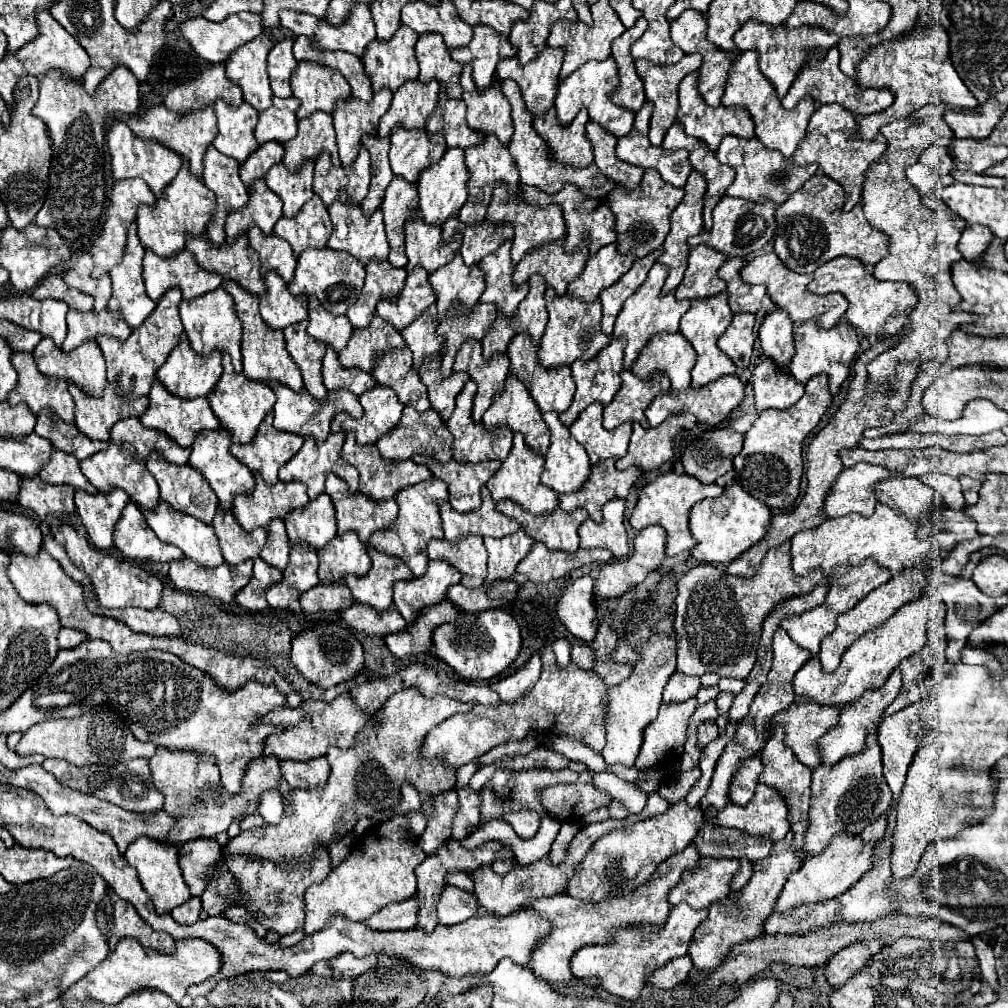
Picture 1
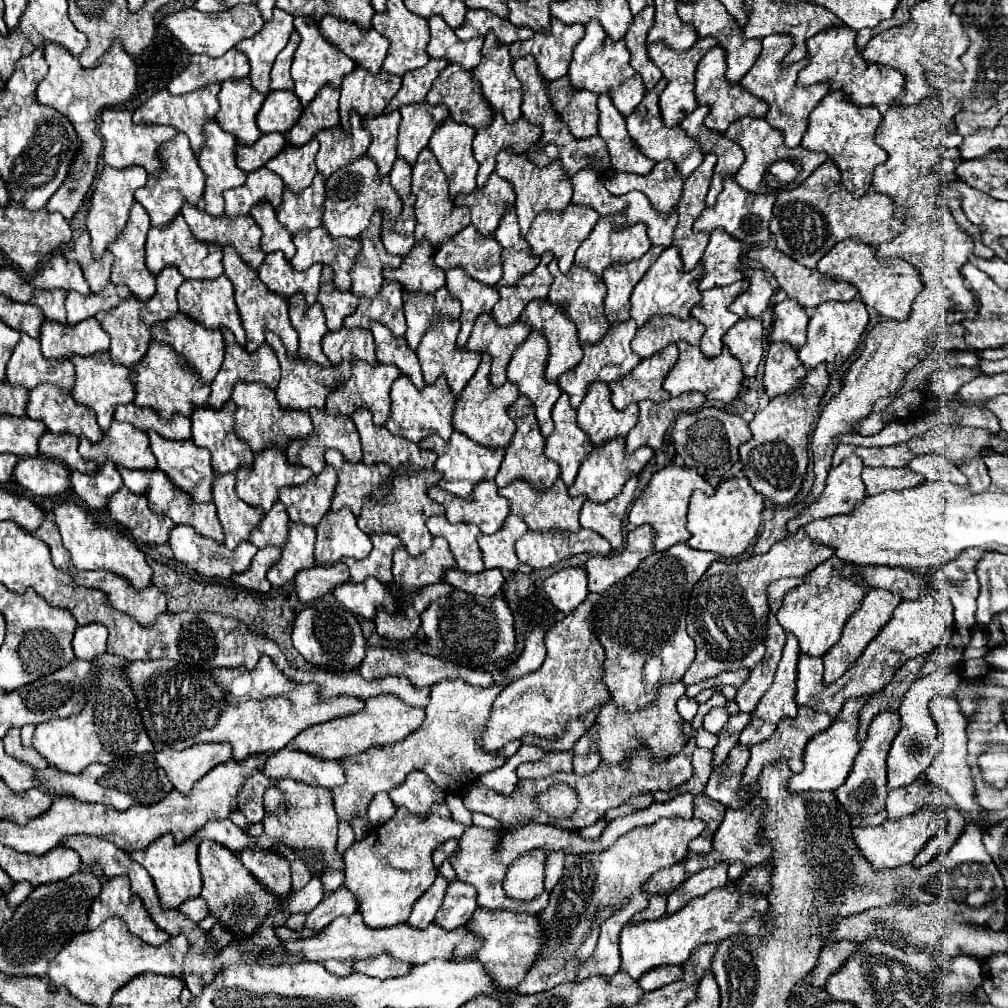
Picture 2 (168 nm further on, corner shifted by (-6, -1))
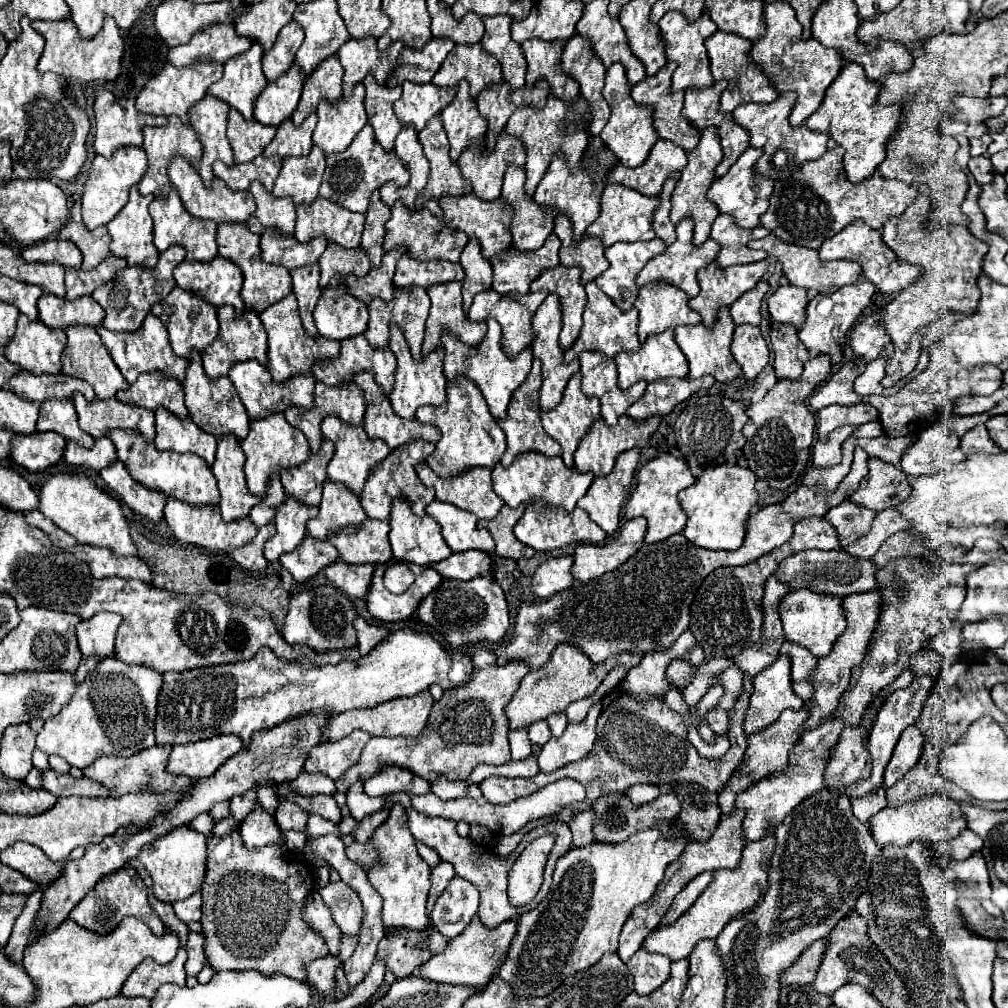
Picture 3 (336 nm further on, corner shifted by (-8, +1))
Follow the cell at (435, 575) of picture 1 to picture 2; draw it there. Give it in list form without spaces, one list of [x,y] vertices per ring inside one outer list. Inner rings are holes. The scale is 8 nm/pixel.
[[[434,536],[432,546],[420,556],[410,556],[404,546],[398,546],[394,550],[394,566],[392,566],[396,594],[406,596],[410,592],[416,592],[418,588],[436,584],[442,580],[444,570],[454,566],[456,560],[448,550],[448,542],[440,536]]]

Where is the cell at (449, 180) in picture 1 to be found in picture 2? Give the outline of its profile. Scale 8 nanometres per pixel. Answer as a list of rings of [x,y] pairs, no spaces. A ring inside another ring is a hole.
[[[448,116],[444,122],[440,122],[436,134],[430,138],[428,146],[448,178],[452,198],[456,198],[458,192],[468,194],[476,188],[478,162],[472,152],[474,134],[476,130],[472,130],[472,126],[464,126]]]

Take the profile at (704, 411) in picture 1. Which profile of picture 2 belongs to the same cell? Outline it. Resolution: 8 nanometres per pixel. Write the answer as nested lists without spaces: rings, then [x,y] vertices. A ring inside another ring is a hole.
[[[678,342],[680,348],[680,358],[676,362],[676,366],[670,370],[664,388],[672,394],[678,396],[682,392],[690,392],[690,390],[698,390],[702,392],[708,400],[722,400],[722,402],[732,402],[740,390],[740,382],[744,378],[742,374],[742,366],[740,362],[730,354],[728,346],[722,348],[722,354],[718,354],[716,358],[704,358],[702,350],[698,346],[692,346],[688,342]]]

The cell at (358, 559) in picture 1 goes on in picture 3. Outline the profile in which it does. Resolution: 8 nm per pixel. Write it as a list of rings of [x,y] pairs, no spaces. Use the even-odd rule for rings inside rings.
[[[330,480],[324,484],[324,494],[318,510],[318,516],[310,520],[308,528],[308,534],[314,540],[328,540],[328,536],[338,534],[346,528],[360,528],[362,520],[368,518],[360,506],[358,496],[346,492],[342,484],[330,484]]]

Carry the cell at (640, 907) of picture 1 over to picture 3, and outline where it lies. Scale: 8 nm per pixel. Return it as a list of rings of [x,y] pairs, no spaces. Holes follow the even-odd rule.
[[[478,914],[472,918],[468,928],[458,934],[446,952],[442,956],[432,956],[424,966],[422,966],[422,976],[434,982],[448,982],[456,986],[474,986],[474,988],[484,988],[500,970],[500,966],[508,958],[510,944],[516,936],[518,922],[516,920],[506,920],[496,928],[488,928],[480,922]]]

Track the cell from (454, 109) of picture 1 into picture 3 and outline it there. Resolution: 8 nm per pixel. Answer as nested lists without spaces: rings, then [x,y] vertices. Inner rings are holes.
[[[480,44],[454,46],[450,56],[442,62],[442,68],[432,78],[432,84],[440,88],[456,88],[462,80],[470,84],[470,96],[478,98],[482,90],[502,84],[502,72]]]

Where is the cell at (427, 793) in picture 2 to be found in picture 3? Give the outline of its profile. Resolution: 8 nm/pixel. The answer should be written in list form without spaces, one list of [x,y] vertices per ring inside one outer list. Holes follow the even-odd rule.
[[[386,768],[386,772],[378,772],[364,782],[364,792],[368,796],[384,796],[406,792],[408,796],[420,796],[430,792],[430,782],[404,768]]]

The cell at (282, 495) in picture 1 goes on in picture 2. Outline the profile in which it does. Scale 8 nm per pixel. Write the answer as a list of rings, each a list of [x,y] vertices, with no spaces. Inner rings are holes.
[[[268,446],[260,454],[254,454],[254,462],[250,470],[240,470],[236,492],[246,504],[258,506],[264,512],[268,512],[272,504],[278,500],[280,488],[304,484],[306,480],[310,480],[310,476],[312,476],[312,470],[304,470],[304,466],[292,466],[286,458],[286,452],[280,446]]]

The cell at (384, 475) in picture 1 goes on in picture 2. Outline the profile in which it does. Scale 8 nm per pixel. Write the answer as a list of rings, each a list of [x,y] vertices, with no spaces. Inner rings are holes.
[[[354,410],[352,420],[362,438],[364,464],[370,466],[370,464],[386,462],[392,468],[398,468],[398,466],[410,462],[410,466],[414,470],[434,466],[436,452],[422,450],[416,442],[408,442],[406,438],[396,438],[394,434],[388,434],[386,426],[376,426],[372,422],[370,410]]]

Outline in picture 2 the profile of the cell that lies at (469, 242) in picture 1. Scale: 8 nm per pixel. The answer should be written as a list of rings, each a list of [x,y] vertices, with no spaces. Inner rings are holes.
[[[492,172],[484,188],[474,190],[472,194],[460,194],[460,200],[470,208],[472,224],[478,232],[490,236],[498,228],[506,206],[514,204],[514,190],[510,182],[504,182],[504,178]]]

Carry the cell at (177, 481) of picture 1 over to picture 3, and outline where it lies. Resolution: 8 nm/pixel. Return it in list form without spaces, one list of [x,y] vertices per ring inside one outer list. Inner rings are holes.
[[[158,408],[156,414],[156,450],[172,450],[172,452],[192,452],[198,454],[208,466],[214,464],[216,458],[216,440],[214,436],[202,432],[190,418],[176,420],[174,414]]]

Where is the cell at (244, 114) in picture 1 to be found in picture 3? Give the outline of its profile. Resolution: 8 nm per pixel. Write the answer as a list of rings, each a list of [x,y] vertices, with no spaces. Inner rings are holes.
[[[252,44],[252,48],[238,60],[228,60],[224,64],[222,80],[212,84],[208,92],[212,98],[218,98],[238,110],[246,120],[254,120],[254,100],[268,84],[262,72],[262,54],[262,46]]]

